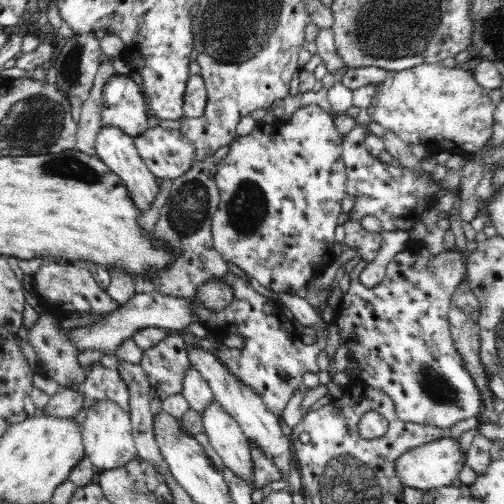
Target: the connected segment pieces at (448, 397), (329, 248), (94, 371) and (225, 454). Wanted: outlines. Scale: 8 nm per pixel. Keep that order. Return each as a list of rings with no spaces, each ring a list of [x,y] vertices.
[[[410,244],[394,256],[388,264],[386,278],[374,288],[360,282],[359,275],[367,263],[359,261],[349,272],[349,290],[335,312],[328,315],[338,324],[341,336],[340,345],[329,359],[327,372],[330,380],[333,381],[338,372],[346,370],[346,360],[352,358],[363,368],[358,376],[392,398],[396,403],[396,414],[402,421],[446,428],[458,420],[477,417],[483,403],[481,392],[454,346],[448,318],[452,293],[462,277],[468,277],[462,259],[456,248],[444,249],[441,254],[430,256],[424,245]]]
[[[314,103],[304,106],[294,112],[290,121],[283,122],[277,119],[274,124],[257,123],[257,127],[252,132],[246,133],[246,136],[236,137],[230,144],[229,150],[223,159],[217,164],[215,172],[215,183],[219,190],[218,210],[214,212],[211,218],[210,234],[213,237],[213,243],[217,252],[227,262],[233,262],[242,271],[248,273],[252,278],[270,290],[287,293],[298,293],[306,287],[308,281],[314,277],[314,274],[322,272],[331,262],[336,259],[333,254],[334,228],[337,225],[337,216],[340,214],[340,202],[345,195],[346,173],[343,160],[341,159],[341,144],[343,138],[335,129],[332,118],[327,112],[322,110]]]
[[[97,361],[85,370],[82,384],[86,398],[112,399],[118,405],[129,410],[129,396],[126,385],[121,381],[117,369],[106,367],[102,361]]]
[[[210,399],[202,409],[201,419],[203,422],[203,433],[208,437],[209,443],[214,447],[216,453],[222,457],[226,468],[230,468],[237,476],[250,480],[252,478],[252,459],[250,459],[250,446],[248,437],[242,431],[242,427],[230,413],[220,405],[216,399]]]

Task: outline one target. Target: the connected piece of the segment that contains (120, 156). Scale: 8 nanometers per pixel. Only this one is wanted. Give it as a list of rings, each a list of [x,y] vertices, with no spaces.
[[[102,126],[96,136],[96,150],[101,161],[120,179],[126,187],[127,195],[135,206],[136,212],[142,214],[152,208],[154,200],[159,193],[159,185],[152,171],[145,165],[145,162],[138,154],[134,146],[133,137],[124,134],[117,128]]]

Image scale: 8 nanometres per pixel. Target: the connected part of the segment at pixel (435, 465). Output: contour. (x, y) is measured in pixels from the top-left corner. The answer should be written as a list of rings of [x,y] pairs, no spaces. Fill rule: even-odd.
[[[438,437],[426,444],[418,445],[403,454],[398,460],[397,471],[405,486],[422,490],[424,493],[432,488],[448,487],[460,477],[460,471],[467,464],[467,453],[462,452],[460,442],[454,437]]]

